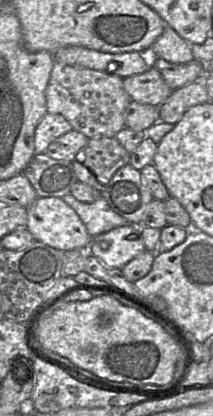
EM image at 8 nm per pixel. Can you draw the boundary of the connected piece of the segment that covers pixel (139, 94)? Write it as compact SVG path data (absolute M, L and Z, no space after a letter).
M155 67L124 78L123 88L132 101L153 106L162 105L173 92Z

